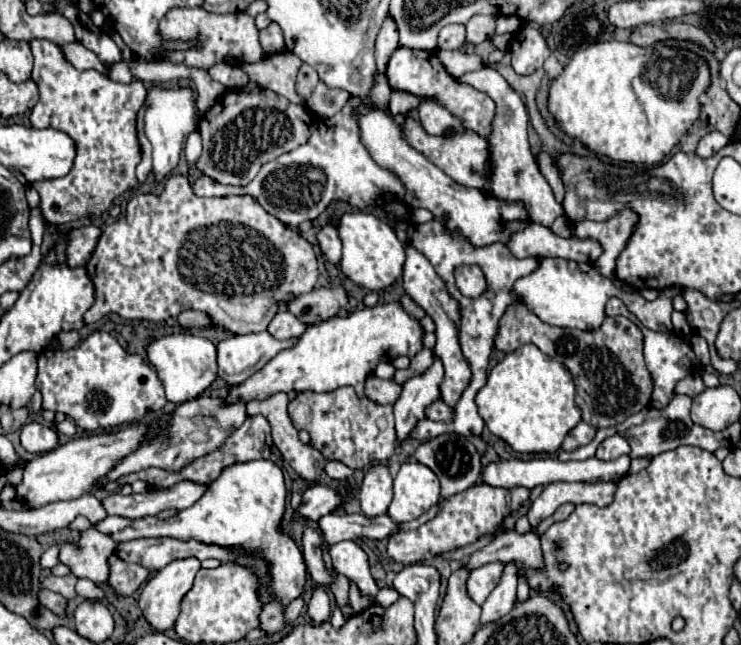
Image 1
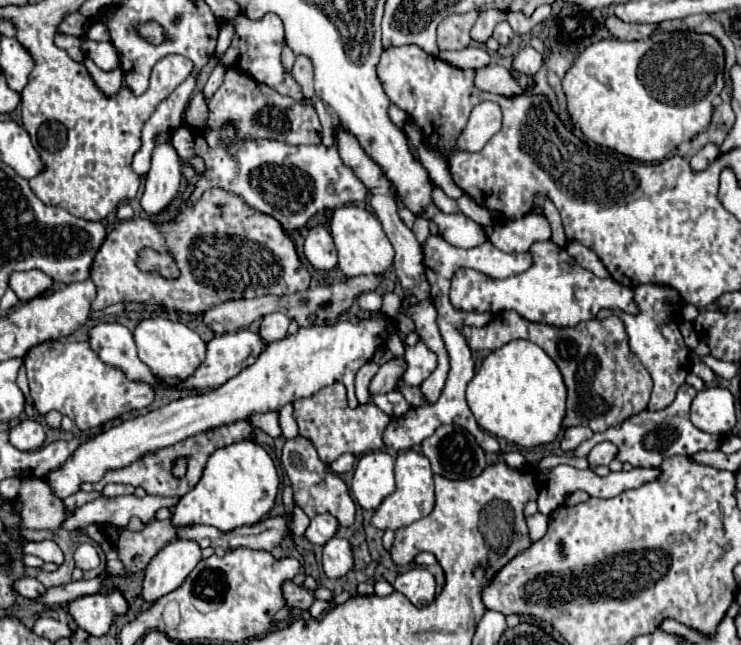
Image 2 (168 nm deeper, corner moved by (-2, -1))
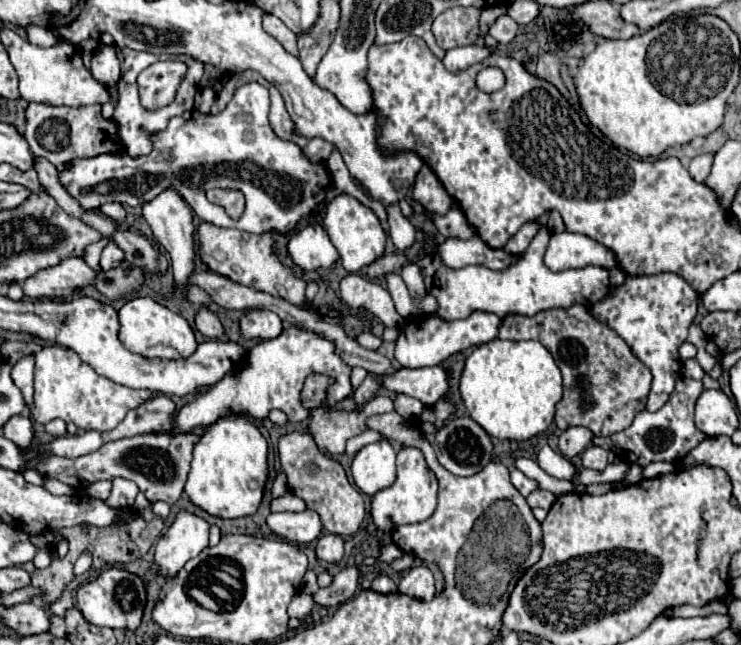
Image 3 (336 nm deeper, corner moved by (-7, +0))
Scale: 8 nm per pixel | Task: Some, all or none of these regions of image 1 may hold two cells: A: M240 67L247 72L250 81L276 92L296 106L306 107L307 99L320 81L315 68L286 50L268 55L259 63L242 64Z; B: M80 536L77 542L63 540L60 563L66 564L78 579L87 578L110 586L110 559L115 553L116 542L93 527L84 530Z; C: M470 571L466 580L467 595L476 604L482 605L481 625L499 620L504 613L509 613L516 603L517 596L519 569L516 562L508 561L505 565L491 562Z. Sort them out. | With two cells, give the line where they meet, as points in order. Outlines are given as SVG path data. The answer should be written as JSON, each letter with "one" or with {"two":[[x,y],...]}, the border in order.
{"A":{"two":[[303,62],[295,79],[295,90],[306,100]]},"B":"one","C":{"two":[[504,565],[498,581],[488,593],[482,605]]}}

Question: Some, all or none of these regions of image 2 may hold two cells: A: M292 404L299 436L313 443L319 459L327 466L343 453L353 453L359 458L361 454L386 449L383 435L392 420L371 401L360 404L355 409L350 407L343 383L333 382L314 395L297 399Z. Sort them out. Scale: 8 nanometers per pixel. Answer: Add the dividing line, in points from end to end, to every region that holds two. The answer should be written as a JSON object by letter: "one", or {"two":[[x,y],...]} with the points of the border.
{"A":"one"}

